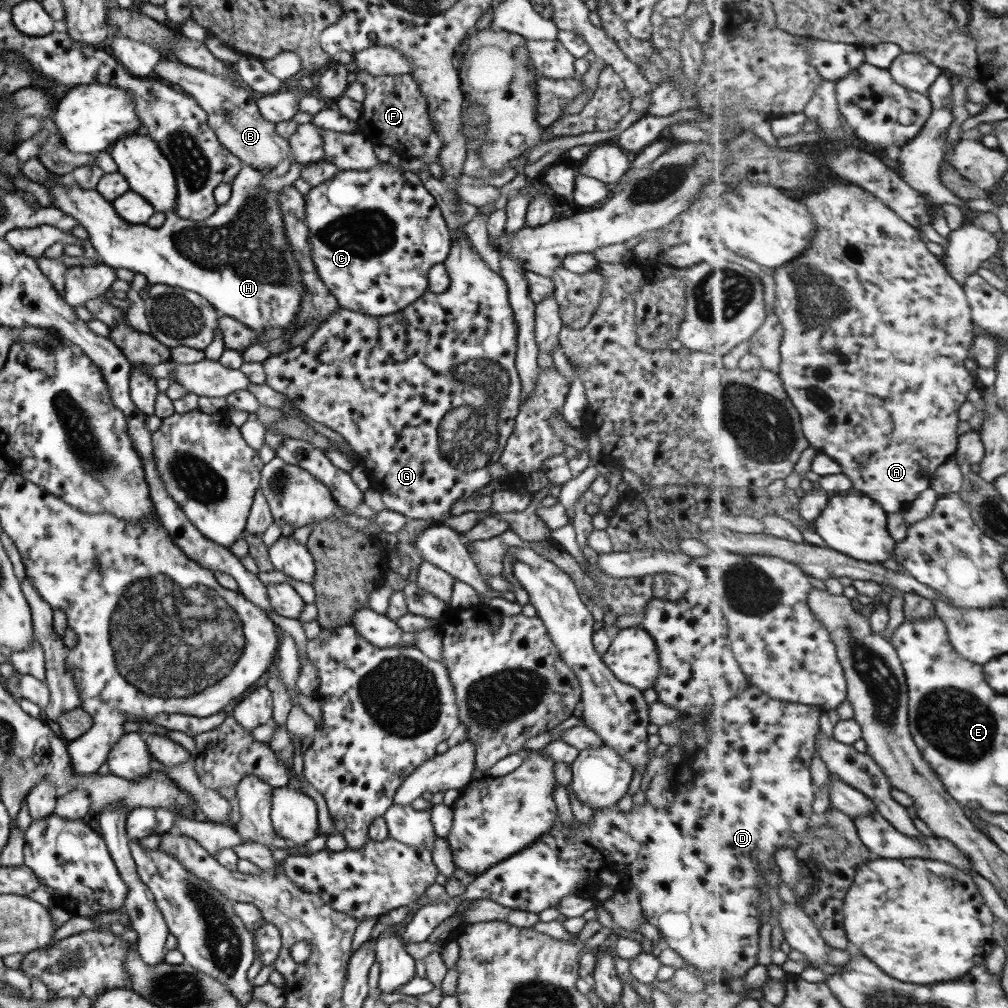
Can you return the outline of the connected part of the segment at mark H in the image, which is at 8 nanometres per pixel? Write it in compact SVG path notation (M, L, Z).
M245 165L241 168L241 171L236 175L234 182L231 184L232 192L230 199L224 205L220 205L210 218L202 221L186 220L184 218L180 218L174 211L168 210L164 212L164 224L156 229L149 227L147 224L134 225L126 222L125 220L122 220L122 218L120 218L118 213L114 210L112 203L108 199L105 199L96 189L83 189L81 186L78 186L78 183L74 182L73 179L62 175L60 176L63 177L63 181L54 182L51 179L47 179L40 183L42 186L44 186L44 188L48 188L48 190L50 190L49 193L51 194L53 206L58 210L61 210L64 214L75 218L79 222L79 225L83 226L83 228L87 230L90 244L92 244L94 249L96 249L98 258L103 262L103 264L112 266L114 269L127 268L134 274L144 274L144 276L147 278L147 282L151 285L160 283L194 291L195 293L200 294L200 296L203 296L208 302L210 302L210 304L218 312L222 312L222 314L226 316L231 316L232 318L238 319L243 325L254 329L259 334L259 344L266 347L271 355L277 355L278 353L287 350L288 341L290 338L292 338L292 335L294 335L300 329L295 326L294 317L300 310L300 303L302 297L305 295L305 288L302 282L298 263L294 261L294 251L292 251L292 248L290 248L289 240L287 239L287 236L285 236L285 230L283 227L283 220L280 210L281 206L279 206L279 202L277 202L277 192L268 192L266 194L266 191L260 191L258 184L260 184L260 182L262 182L266 176L263 176L261 172L258 172L256 168L250 165Z

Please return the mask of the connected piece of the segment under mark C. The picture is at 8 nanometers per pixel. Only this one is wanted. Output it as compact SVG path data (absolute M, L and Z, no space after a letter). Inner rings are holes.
M382 163L368 170L342 170L340 169L330 180L314 185L305 198L306 226L309 232L309 243L312 248L312 263L314 263L320 280L326 288L336 296L339 306L367 314L368 316L386 316L403 310L418 300L424 292L428 291L428 273L432 265L444 263L451 250L450 231L442 217L440 207L436 204L434 196L424 187L418 175L412 171L404 171L398 165Z

